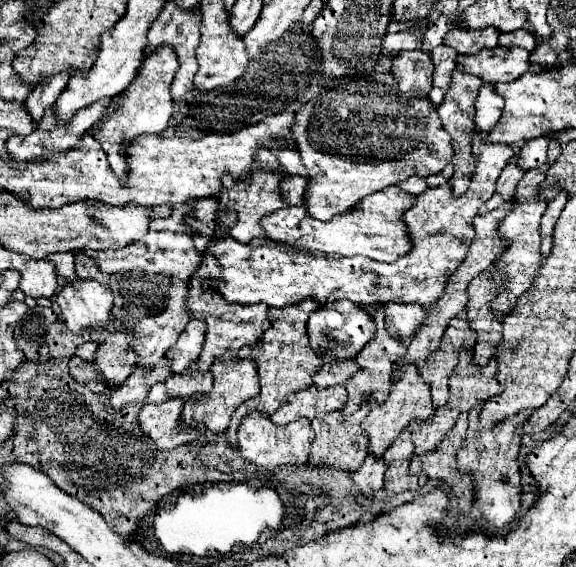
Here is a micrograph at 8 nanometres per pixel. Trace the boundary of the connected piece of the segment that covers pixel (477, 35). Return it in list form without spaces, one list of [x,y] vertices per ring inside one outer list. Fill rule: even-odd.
[[[488,26],[484,30],[462,30],[462,28],[452,28],[446,38],[444,44],[452,46],[458,54],[476,54],[482,48],[493,49],[498,46],[498,36],[500,32],[494,26]]]

